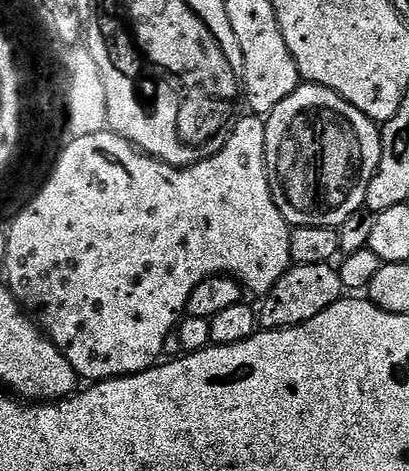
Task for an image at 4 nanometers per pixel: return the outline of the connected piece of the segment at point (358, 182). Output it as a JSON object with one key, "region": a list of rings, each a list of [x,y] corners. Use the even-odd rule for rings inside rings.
{"region":[[[302,84],[283,104],[265,118],[265,163],[275,208],[283,212],[290,227],[332,226],[340,228],[356,210],[365,206],[367,188],[381,159],[381,130],[359,108],[347,104],[322,86]]]}

